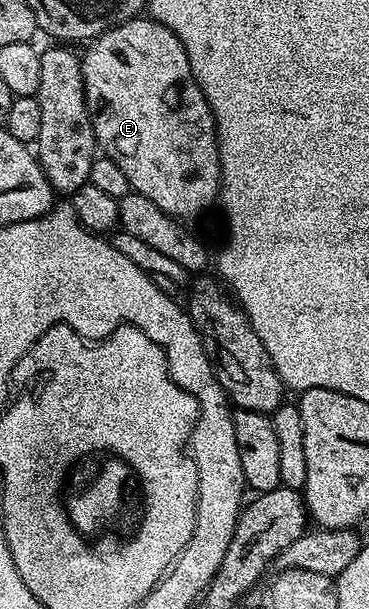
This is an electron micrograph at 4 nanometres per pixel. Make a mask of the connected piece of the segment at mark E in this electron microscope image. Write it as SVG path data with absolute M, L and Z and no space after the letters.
M137 17L103 31L85 47L88 48L82 51L80 72L92 131L99 150L126 173L129 188L181 221L192 221L188 219L215 208L221 184L216 119L190 69L190 57L186 57L182 41L157 19Z

